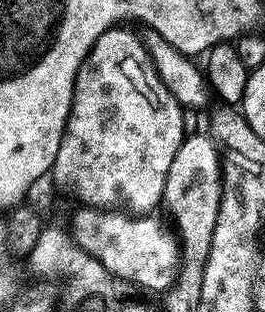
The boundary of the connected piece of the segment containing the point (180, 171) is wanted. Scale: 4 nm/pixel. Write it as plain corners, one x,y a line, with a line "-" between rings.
207,132
204,133
196,133
193,137
192,134
185,136
183,143
178,147
178,155
174,155
174,163
170,163
170,171
166,175
163,202
169,204
176,212
176,217
180,220
179,232
185,246
204,247
211,242
212,232
222,208
222,153
215,140

